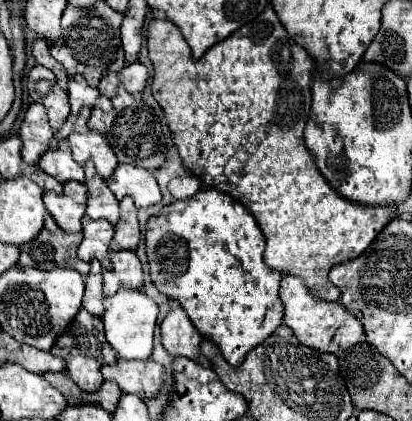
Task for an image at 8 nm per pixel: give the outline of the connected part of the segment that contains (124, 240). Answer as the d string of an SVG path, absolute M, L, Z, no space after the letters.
M124 198L120 202L120 222L116 226L116 234L112 240L112 250L136 250L140 242L140 226L136 216L136 206L130 198Z

